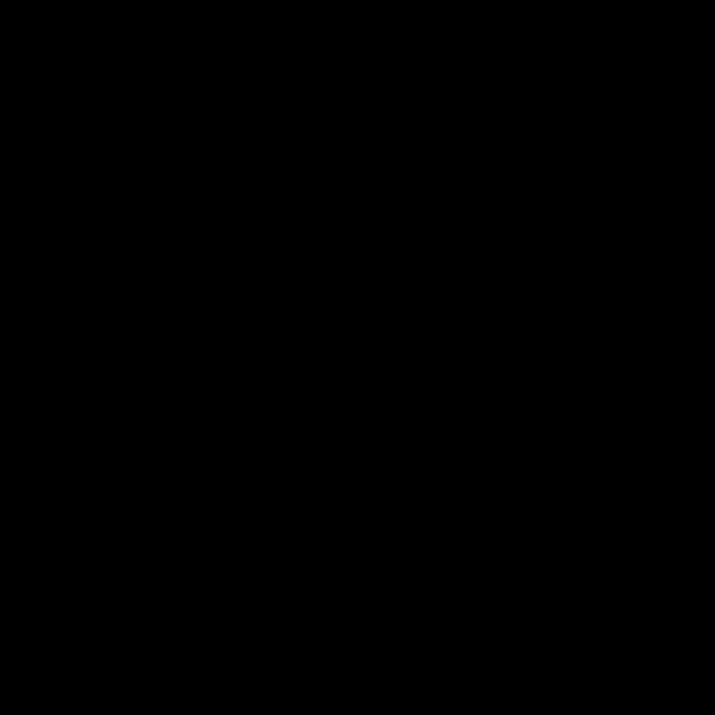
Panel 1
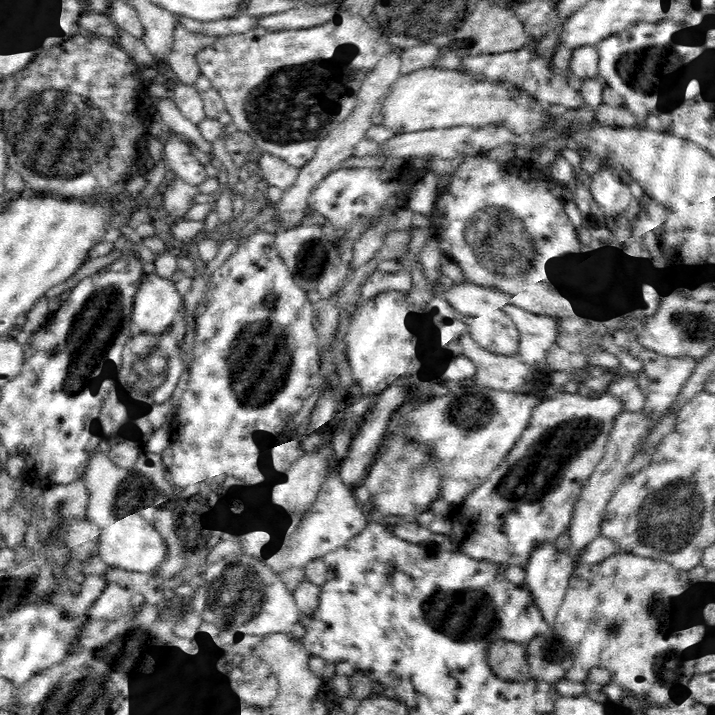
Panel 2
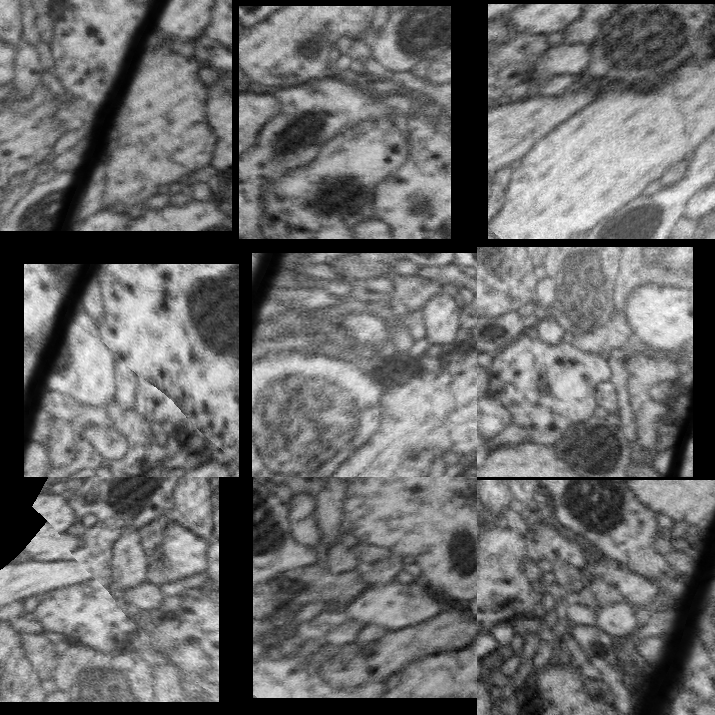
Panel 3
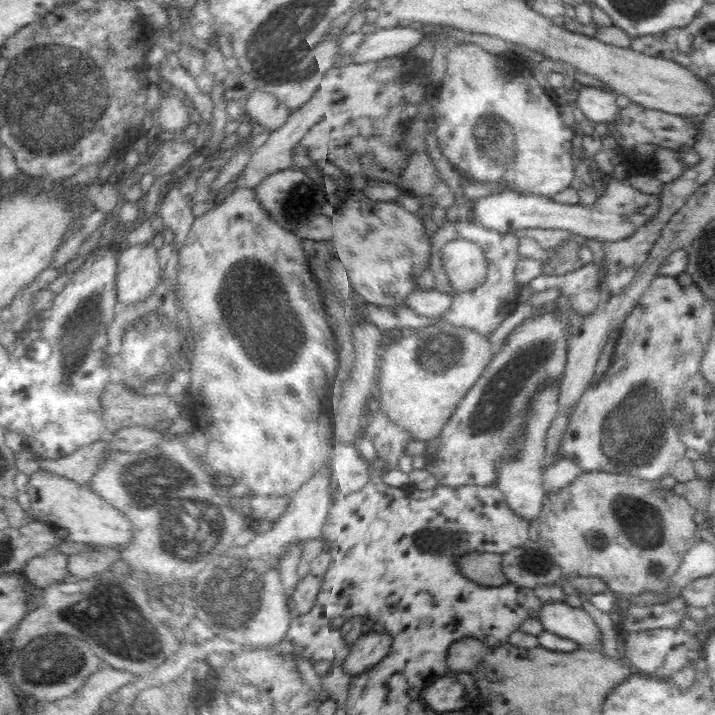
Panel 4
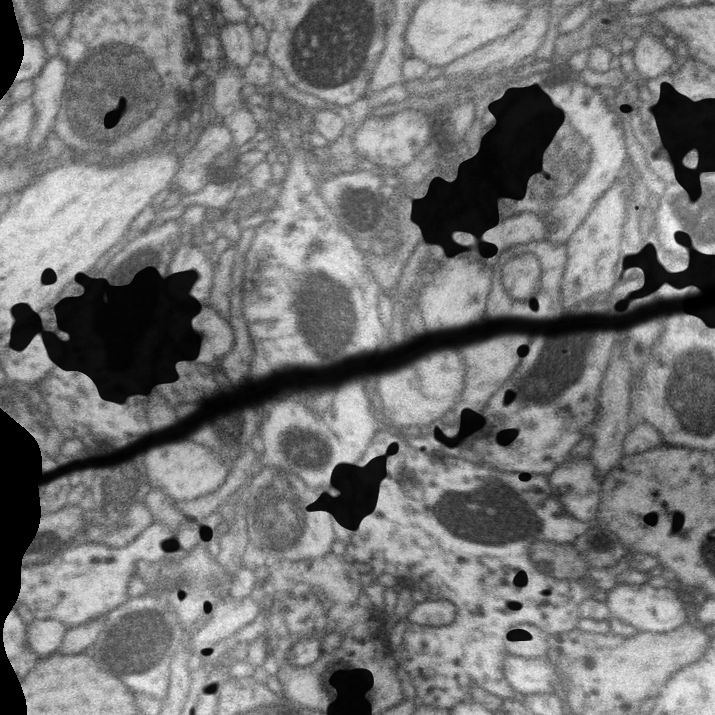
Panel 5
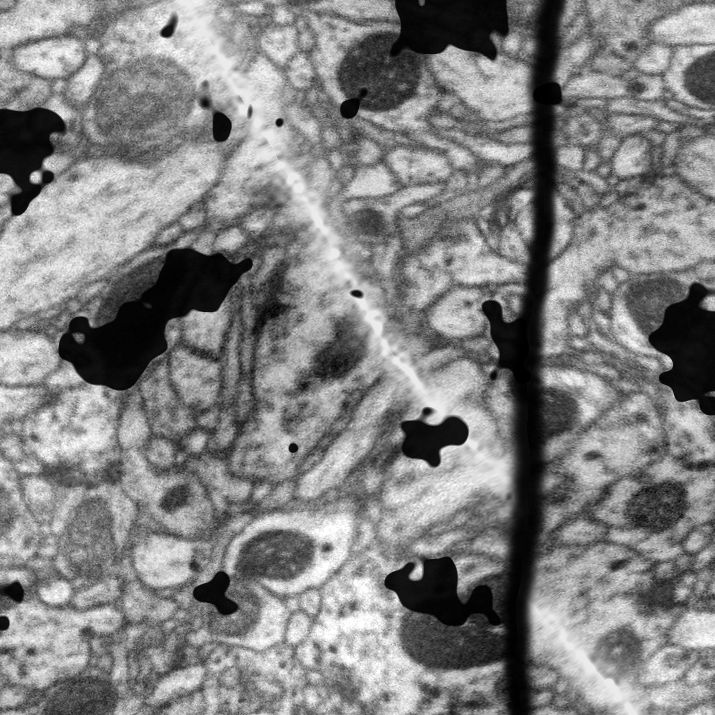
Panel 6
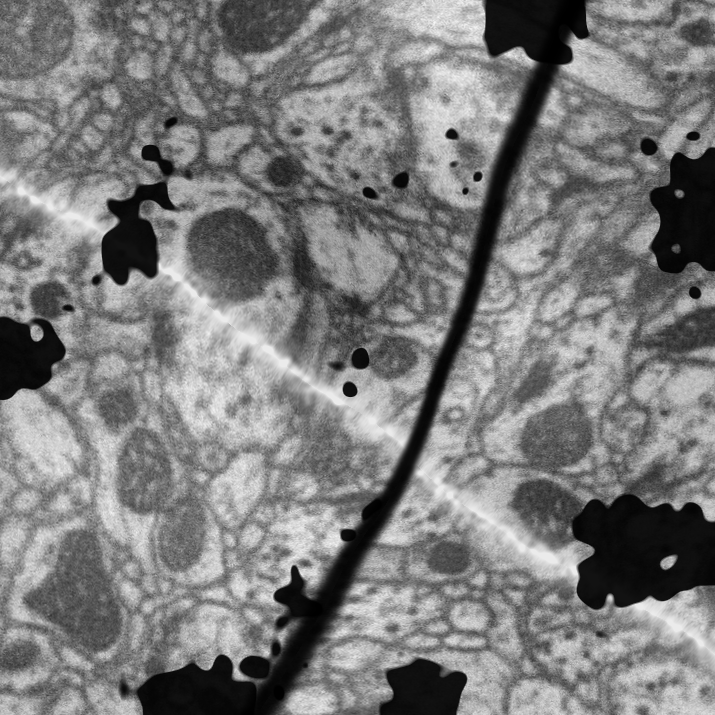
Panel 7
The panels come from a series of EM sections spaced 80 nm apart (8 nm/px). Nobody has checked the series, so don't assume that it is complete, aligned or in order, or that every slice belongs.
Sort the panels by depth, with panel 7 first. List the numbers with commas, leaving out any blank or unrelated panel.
7, 4, 2, 5, 6, 3

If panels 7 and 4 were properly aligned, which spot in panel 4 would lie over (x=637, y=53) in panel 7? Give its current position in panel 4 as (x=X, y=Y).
(x=662, y=59)

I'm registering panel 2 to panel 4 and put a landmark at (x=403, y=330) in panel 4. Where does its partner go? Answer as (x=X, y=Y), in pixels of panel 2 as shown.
(x=428, y=392)

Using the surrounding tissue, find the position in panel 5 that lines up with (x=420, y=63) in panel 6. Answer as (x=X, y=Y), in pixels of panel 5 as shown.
(x=363, y=22)

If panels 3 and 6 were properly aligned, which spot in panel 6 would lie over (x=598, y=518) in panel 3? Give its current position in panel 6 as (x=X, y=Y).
(x=379, y=90)

